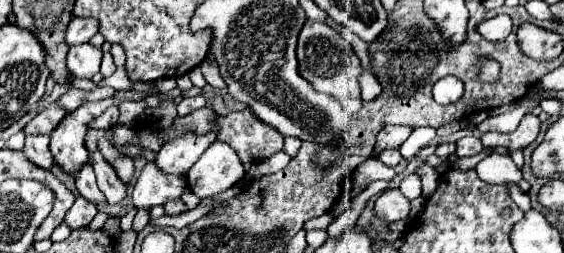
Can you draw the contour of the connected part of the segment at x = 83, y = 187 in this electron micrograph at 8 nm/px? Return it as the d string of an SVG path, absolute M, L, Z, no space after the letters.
M85 165L77 177L75 177L75 185L79 189L79 195L85 197L87 201L91 201L93 205L101 207L101 205L107 205L107 199L105 195L99 191L97 187L97 181L95 181L95 173L93 173L93 167L91 165Z

